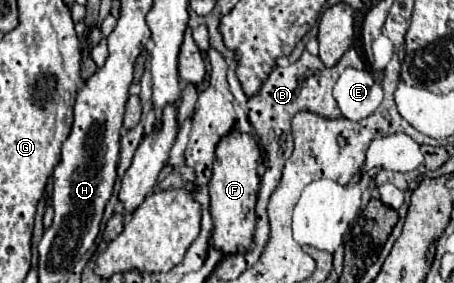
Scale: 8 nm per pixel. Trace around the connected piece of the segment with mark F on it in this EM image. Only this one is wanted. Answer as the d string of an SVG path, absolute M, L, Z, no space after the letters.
M240 130L228 132L216 148L216 160L214 160L214 170L212 170L212 180L210 180L210 214L214 222L214 232L212 240L214 246L224 252L224 254L234 254L234 252L250 252L254 242L254 226L256 226L256 196L260 188L260 176L258 176L258 166L262 160L260 152L260 138L256 134L244 134Z

